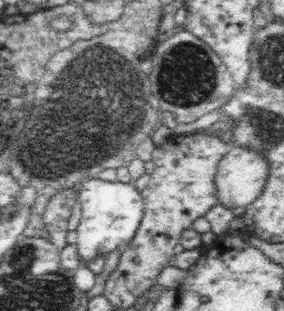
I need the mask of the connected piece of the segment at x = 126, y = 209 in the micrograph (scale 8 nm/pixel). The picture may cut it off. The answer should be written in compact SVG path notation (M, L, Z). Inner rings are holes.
M104 177L90 179L81 184L79 196L82 213L76 229L76 247L81 259L86 260L97 252L110 252L128 245L145 211L141 193L133 187L132 183L106 181Z

